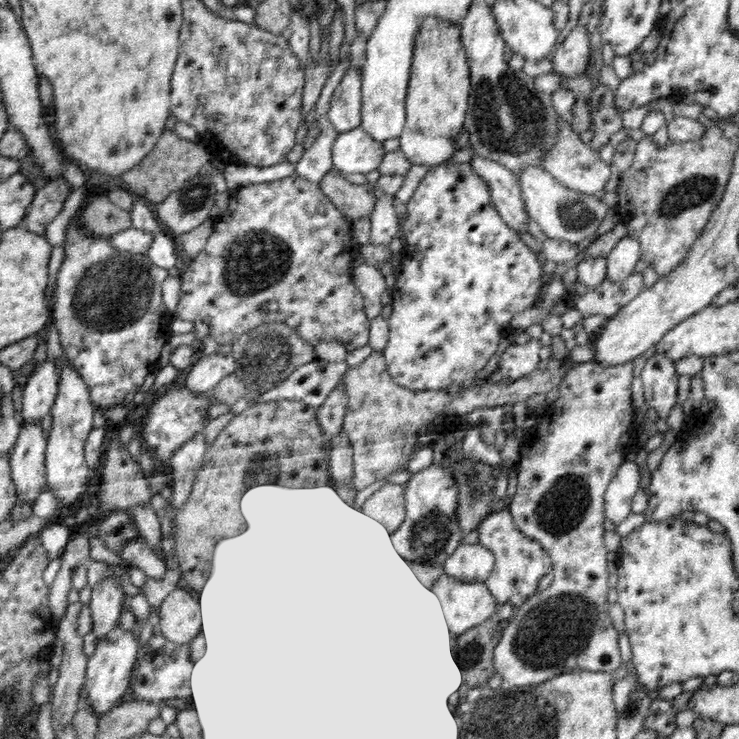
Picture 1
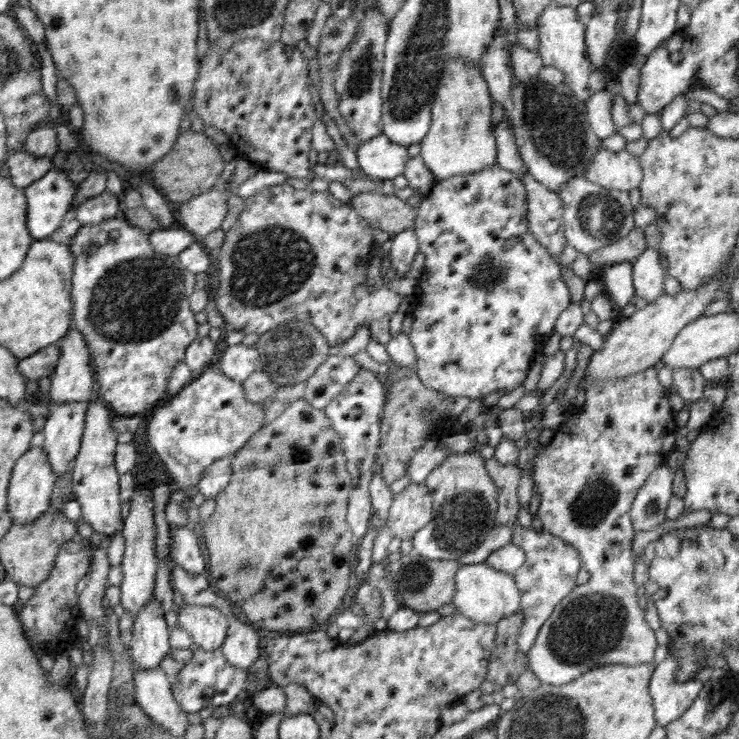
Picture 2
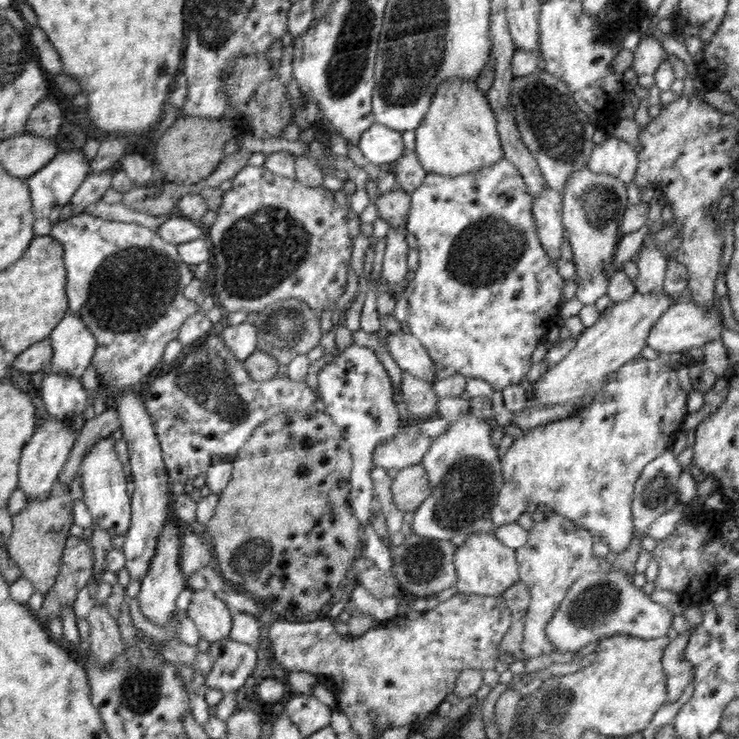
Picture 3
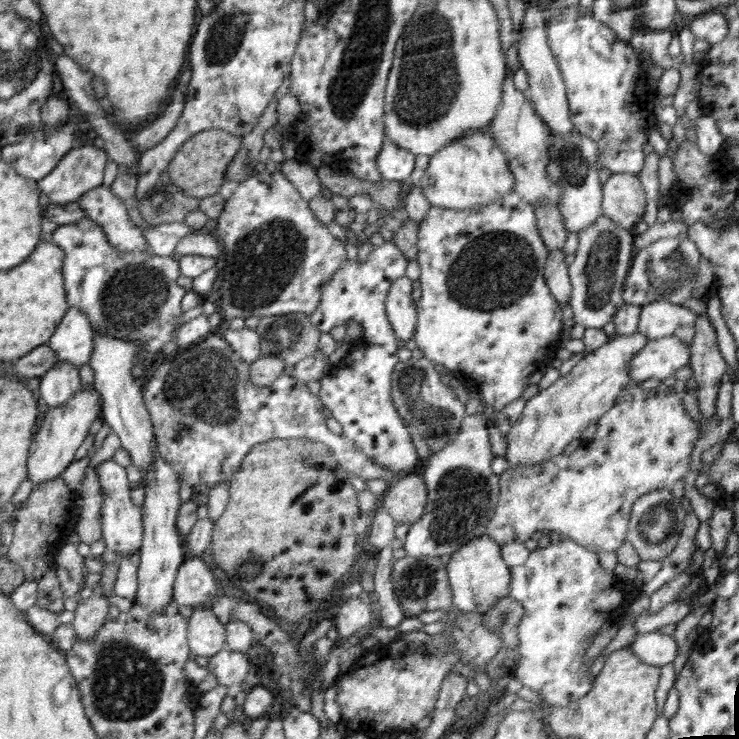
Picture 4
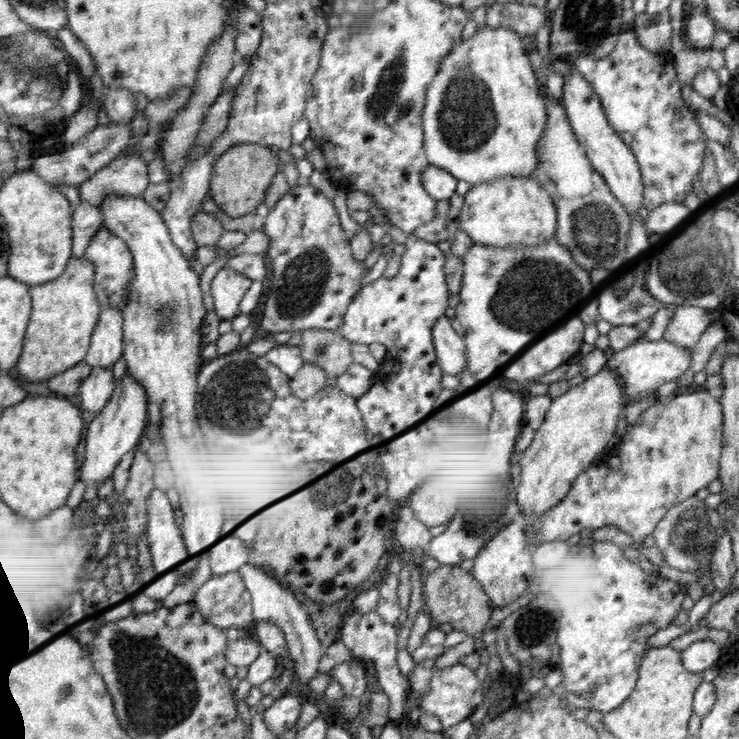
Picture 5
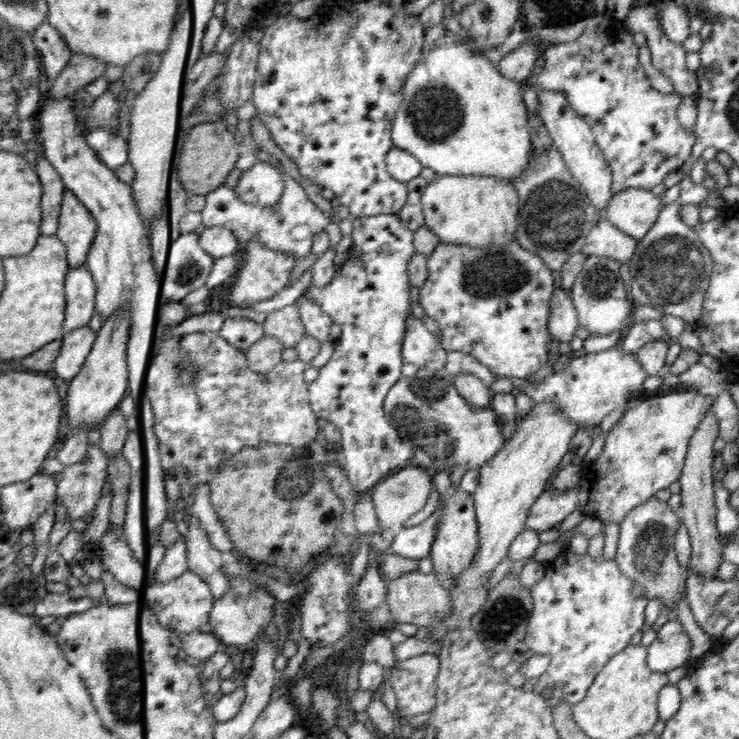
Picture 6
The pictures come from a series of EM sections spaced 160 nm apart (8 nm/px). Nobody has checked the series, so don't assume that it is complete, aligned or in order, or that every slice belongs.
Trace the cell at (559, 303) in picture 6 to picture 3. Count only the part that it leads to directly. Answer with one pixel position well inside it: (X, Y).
(548, 214)

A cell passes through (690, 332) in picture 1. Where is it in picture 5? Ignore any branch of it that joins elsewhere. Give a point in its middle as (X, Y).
(645, 367)

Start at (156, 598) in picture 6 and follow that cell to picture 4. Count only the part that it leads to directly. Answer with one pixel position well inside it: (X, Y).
(195, 585)

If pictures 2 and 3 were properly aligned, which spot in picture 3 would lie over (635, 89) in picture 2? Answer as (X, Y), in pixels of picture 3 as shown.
(626, 65)

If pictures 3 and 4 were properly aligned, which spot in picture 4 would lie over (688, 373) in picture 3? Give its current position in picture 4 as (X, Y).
(688, 398)

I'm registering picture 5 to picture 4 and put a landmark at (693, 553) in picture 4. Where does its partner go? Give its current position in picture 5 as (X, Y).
(725, 555)

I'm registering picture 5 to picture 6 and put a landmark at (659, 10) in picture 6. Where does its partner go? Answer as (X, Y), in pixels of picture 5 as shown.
(695, 25)

